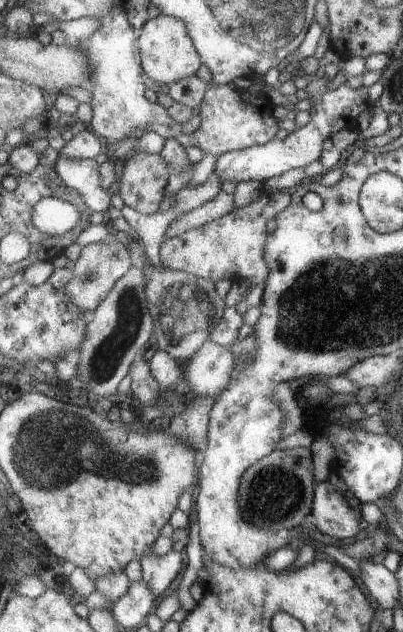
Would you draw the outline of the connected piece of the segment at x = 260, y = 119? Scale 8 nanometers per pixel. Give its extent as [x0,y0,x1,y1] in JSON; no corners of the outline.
[190,83,279,156]

